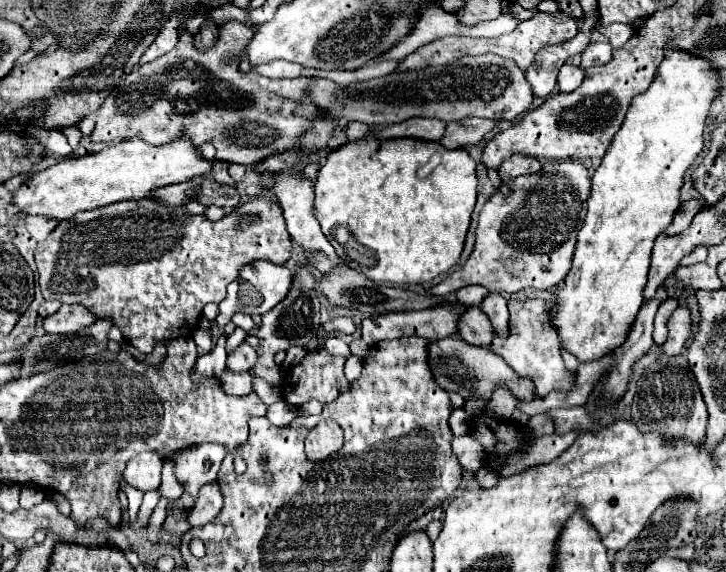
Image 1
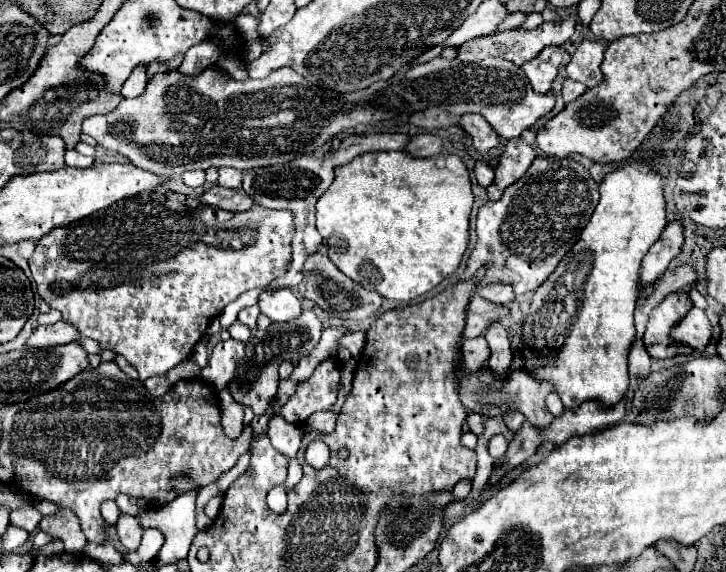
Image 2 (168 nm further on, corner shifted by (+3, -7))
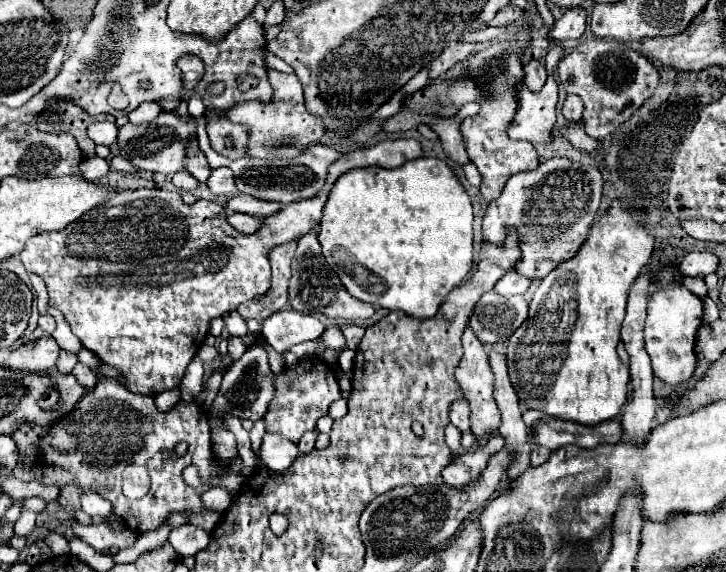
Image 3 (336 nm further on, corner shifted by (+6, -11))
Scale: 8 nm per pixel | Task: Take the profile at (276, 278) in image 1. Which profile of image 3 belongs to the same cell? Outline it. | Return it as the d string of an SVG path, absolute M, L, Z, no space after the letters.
M291 308L271 314L261 328L261 338L277 352L285 352L295 344L307 340L319 340L325 332L325 324L311 314L301 314Z

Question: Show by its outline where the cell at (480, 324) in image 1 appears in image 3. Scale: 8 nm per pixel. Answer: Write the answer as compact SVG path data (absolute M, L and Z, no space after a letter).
M467 326L463 332L463 358L455 370L455 378L459 382L459 386L463 388L463 396L467 398L469 406L471 406L471 430L477 434L477 440L481 440L481 436L487 430L497 430L501 416L493 398L493 372L489 366L489 358L485 352L485 346L477 340L477 336L473 334L473 330Z

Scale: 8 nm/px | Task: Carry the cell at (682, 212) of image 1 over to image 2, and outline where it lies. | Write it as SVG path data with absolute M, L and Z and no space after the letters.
M680 220L668 222L668 226L664 228L658 242L644 256L644 264L642 264L642 270L640 270L642 286L652 284L654 280L660 278L660 274L664 274L664 270L670 266L670 260L680 254L682 242L684 242L682 222Z

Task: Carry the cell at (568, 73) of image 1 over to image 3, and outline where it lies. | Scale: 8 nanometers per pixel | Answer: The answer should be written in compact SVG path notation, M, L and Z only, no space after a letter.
M567 94L565 102L563 102L563 108L561 108L561 114L565 116L567 122L579 122L581 120L581 114L583 114L581 98L579 96L573 96L573 94Z

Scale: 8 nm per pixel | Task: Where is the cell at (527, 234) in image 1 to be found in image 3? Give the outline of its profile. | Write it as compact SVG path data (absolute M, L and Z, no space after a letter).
M551 158L539 164L537 170L519 172L513 176L503 194L493 200L483 218L483 240L503 244L511 226L519 230L523 258L517 262L515 272L541 280L561 262L571 260L587 238L591 222L601 202L603 178L599 168L571 162L567 158Z

